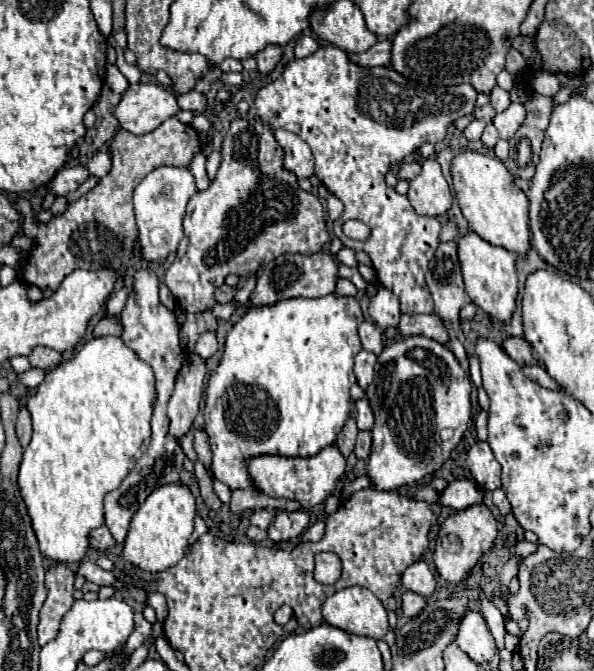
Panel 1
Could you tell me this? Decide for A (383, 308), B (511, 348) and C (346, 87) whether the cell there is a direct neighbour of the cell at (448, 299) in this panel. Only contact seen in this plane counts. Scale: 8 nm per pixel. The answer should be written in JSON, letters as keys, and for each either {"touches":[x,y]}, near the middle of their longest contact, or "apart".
{"A":"apart","B":"apart","C":{"touches":[425,279]}}

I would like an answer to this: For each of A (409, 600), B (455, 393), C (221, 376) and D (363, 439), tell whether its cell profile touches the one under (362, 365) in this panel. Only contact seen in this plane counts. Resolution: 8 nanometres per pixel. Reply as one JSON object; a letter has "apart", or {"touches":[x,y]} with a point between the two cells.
{"A":"apart","B":{"touches":[373,374]},"C":{"touches":[353,364]},"D":"apart"}

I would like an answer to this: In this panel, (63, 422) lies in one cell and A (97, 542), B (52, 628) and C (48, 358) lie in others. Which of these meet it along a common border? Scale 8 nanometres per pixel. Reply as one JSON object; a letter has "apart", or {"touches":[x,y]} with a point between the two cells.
{"A":{"touches":[92,531]},"B":{"touches":[62,563]},"C":{"touches":[56,366]}}

